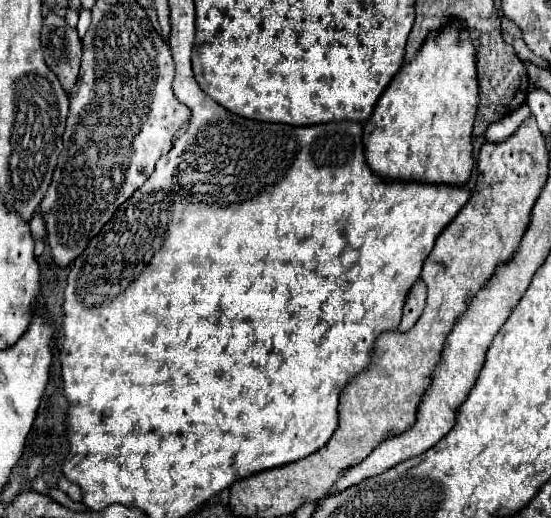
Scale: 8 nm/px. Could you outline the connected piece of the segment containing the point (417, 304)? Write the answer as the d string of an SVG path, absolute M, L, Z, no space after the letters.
M418 280L408 294L408 300L404 306L404 316L402 316L402 322L398 326L400 332L406 332L408 328L412 328L416 324L416 320L420 318L420 314L424 310L424 302L426 302L426 286L422 280Z

